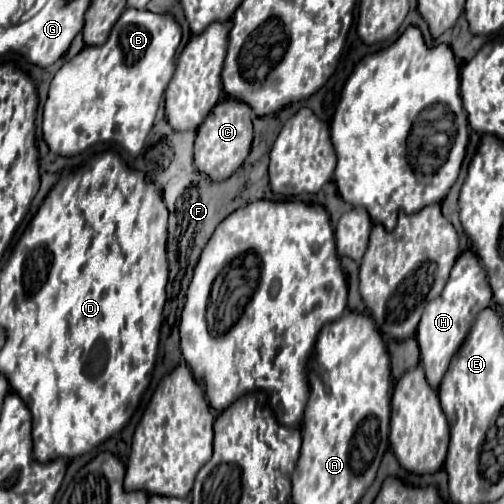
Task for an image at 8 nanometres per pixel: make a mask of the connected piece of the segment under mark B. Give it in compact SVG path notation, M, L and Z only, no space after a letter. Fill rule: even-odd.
M126 8L102 46L84 46L52 78L42 126L50 150L74 156L96 142L118 142L138 156L172 78L180 38L182 30L170 14Z

